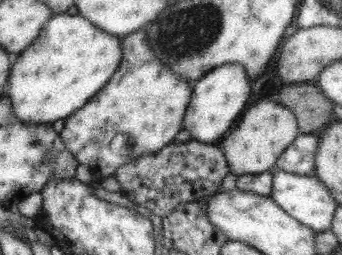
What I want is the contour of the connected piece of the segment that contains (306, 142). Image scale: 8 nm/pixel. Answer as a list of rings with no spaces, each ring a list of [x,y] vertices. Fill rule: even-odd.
[[[318,133],[298,134],[278,157],[278,169],[300,175],[314,175],[316,149],[318,147]]]

